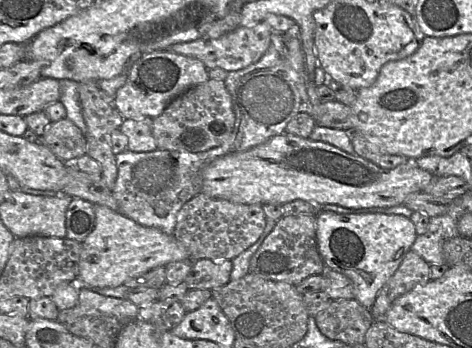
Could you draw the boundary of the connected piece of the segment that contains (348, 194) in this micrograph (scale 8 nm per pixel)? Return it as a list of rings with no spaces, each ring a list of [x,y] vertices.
[[[288,133],[274,136],[248,151],[219,157],[207,164],[201,175],[201,193],[234,203],[282,205],[294,200],[305,200],[320,204],[320,207],[325,204],[334,204],[353,209],[404,205],[409,194],[423,192],[434,177],[430,172],[419,168],[413,158],[408,158],[407,163],[393,169],[384,169],[355,153],[349,154],[331,144]]]

